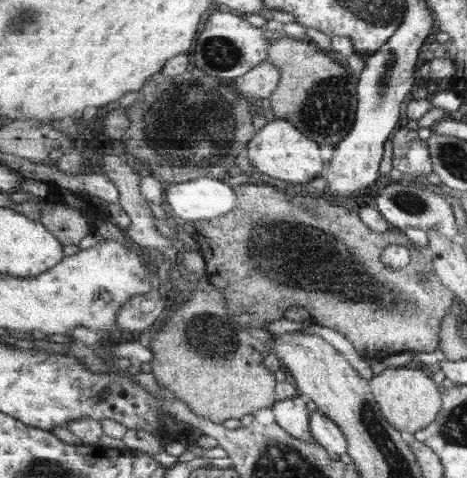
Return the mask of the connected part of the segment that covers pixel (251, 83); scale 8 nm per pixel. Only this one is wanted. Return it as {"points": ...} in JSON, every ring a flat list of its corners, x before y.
{"points":[[268,60,262,62,256,68,253,68,250,72,247,72,244,76,231,80,232,85,236,89,236,92,240,92,244,98,248,98,250,102,260,102,263,98,270,98,272,93,277,89,281,79,281,70]]}

